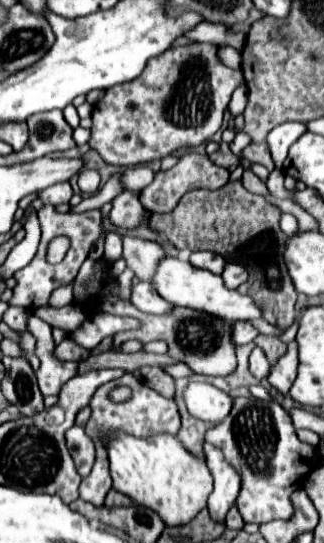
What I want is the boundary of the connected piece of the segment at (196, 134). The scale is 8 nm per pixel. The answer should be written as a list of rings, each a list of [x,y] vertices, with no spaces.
[[[195,42],[181,48],[173,46],[161,56],[149,60],[143,74],[135,80],[105,90],[105,96],[93,106],[89,146],[107,164],[113,166],[137,166],[151,160],[161,160],[175,152],[197,148],[199,144],[211,140],[211,136],[221,128],[223,114],[227,110],[231,94],[241,82],[243,72],[221,64],[217,58],[217,48],[213,44]]]

